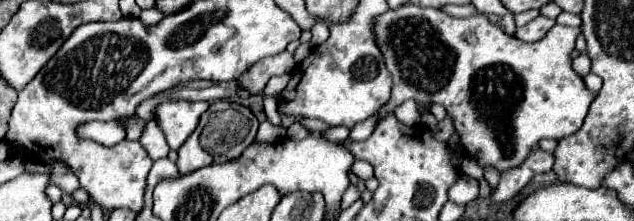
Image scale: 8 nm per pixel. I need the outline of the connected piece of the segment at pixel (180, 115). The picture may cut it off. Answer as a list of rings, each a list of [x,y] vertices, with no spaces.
[[[163,101],[157,111],[155,119],[161,127],[161,131],[167,137],[167,143],[171,149],[179,149],[185,139],[193,133],[195,125],[199,123],[201,113],[209,107],[207,101]]]

